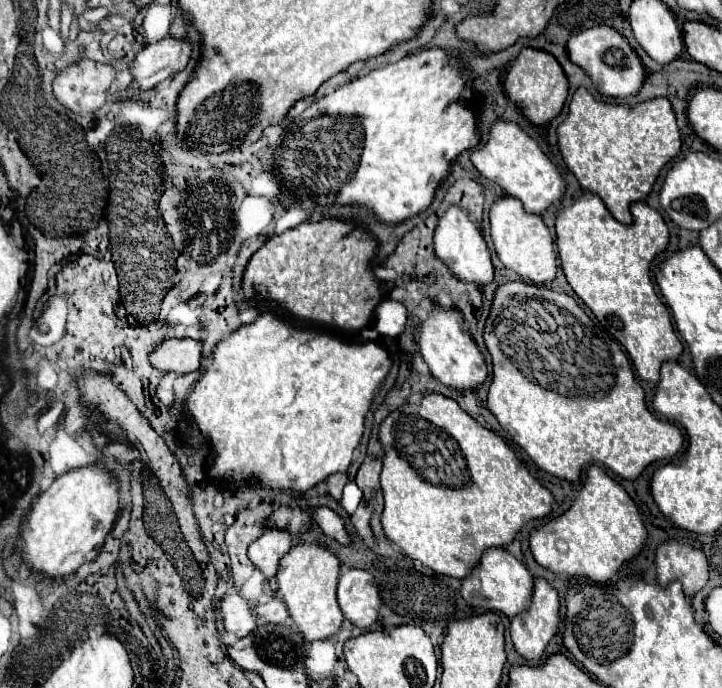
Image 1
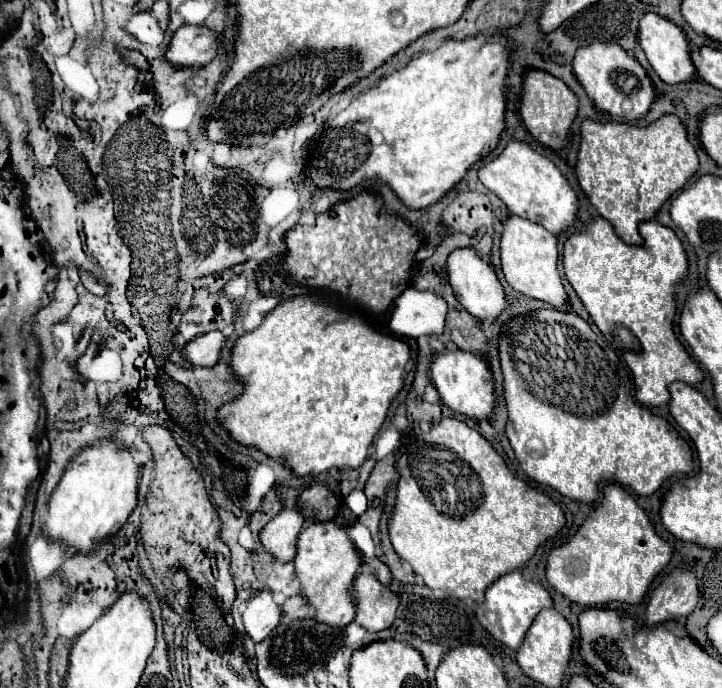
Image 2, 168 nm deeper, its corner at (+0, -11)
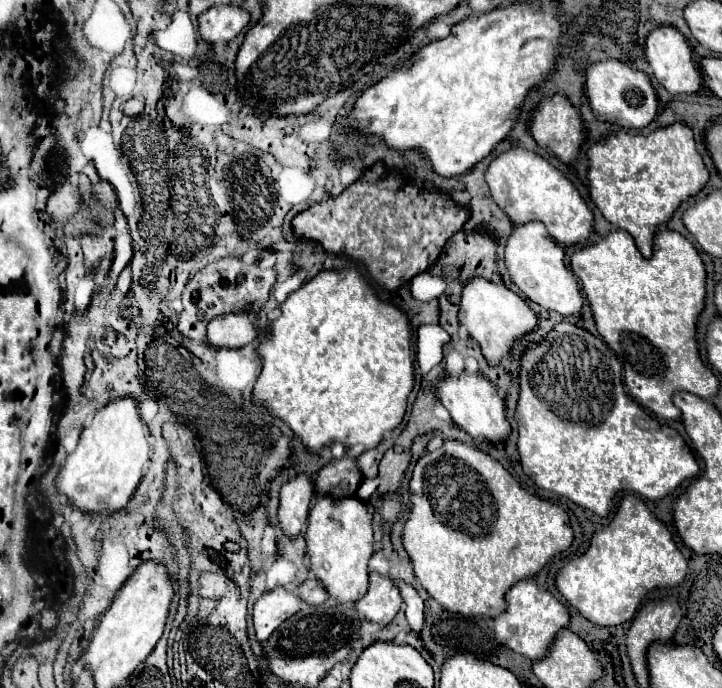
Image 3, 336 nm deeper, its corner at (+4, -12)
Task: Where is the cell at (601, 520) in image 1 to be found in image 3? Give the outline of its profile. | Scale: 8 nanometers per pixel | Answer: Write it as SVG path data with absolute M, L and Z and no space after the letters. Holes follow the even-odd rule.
M624 496L612 520L592 534L588 550L562 564L556 576L556 588L584 618L602 626L618 626L636 614L650 590L676 586L684 576L686 560L668 528L642 500Z

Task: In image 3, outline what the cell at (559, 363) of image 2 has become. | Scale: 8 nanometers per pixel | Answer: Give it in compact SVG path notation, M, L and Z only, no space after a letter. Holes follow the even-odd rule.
M568 322L554 324L554 328L548 332L548 340L542 340L542 342L536 342L534 346L524 348L524 352L520 354L520 394L518 394L518 406L514 412L514 420L518 424L518 444L516 446L518 446L518 456L520 456L524 474L528 474L538 488L564 496L564 498L572 500L574 504L596 512L598 516L606 516L610 512L612 500L620 492L634 492L644 498L650 498L650 500L660 500L666 494L670 494L676 486L680 486L684 480L694 478L700 472L700 466L698 466L696 458L692 456L684 438L670 426L662 426L648 410L644 410L640 404L636 404L632 400L632 396L626 392L624 382L622 382L622 366L620 366L616 354L598 336L590 334L588 330L584 330L580 326L568 324Z

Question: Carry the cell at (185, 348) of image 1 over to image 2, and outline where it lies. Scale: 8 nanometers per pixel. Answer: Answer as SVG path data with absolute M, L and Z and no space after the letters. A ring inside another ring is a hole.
M210 331L210 333L198 335L196 339L186 343L184 359L196 367L212 367L220 359L224 341L226 341L226 337L222 331Z

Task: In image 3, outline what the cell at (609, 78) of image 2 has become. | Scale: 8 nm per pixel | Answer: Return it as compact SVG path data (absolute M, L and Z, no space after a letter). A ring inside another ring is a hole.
M614 58L594 62L588 68L586 96L590 100L590 108L596 114L596 118L614 122L622 128L636 128L636 130L646 128L658 112L658 96L650 84L650 78L644 72L640 72L638 68L634 68L626 62L614 60Z

